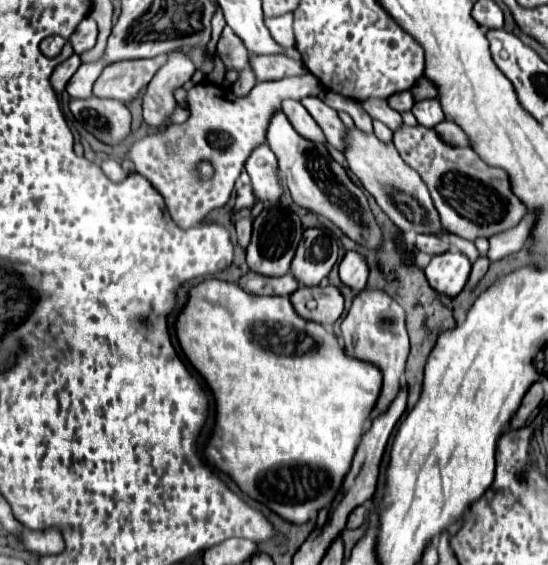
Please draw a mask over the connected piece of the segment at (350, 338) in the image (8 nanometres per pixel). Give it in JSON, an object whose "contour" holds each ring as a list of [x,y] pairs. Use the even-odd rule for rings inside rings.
{"contour":[[[364,288],[362,292],[354,296],[354,302],[342,322],[342,336],[344,336],[348,354],[368,360],[382,368],[384,384],[382,384],[382,394],[376,404],[376,412],[384,412],[384,408],[388,408],[388,404],[394,400],[394,396],[398,394],[402,386],[404,364],[406,364],[406,356],[410,350],[404,308],[400,308],[400,304],[390,294],[382,290]]]}

